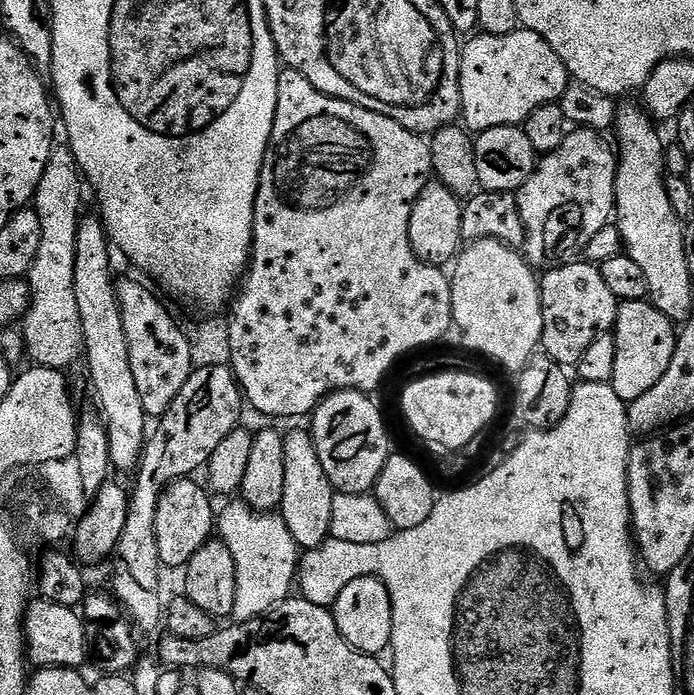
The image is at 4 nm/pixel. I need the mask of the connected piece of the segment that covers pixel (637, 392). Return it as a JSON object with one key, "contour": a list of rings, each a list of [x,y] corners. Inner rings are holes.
{"contour":[[[626,300],[616,309],[614,335],[618,355],[614,357],[612,389],[618,398],[631,402],[642,398],[666,374],[670,358],[674,358],[678,328],[648,300]]]}

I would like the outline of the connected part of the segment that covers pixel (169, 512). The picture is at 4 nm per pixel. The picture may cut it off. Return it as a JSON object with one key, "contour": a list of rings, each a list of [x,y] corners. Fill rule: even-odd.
{"contour":[[[192,478],[176,480],[160,495],[156,533],[158,558],[165,569],[183,569],[190,562],[190,558],[194,558],[194,554],[214,536],[214,508],[212,512],[211,500],[213,497],[206,491],[203,483],[195,484],[194,481]]]}

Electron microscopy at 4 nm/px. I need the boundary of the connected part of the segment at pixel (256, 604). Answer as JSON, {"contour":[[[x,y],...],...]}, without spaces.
{"contour":[[[242,500],[228,503],[216,518],[216,532],[223,541],[230,554],[234,557],[235,564],[235,600],[233,619],[237,623],[250,621],[255,617],[262,616],[270,609],[276,608],[282,601],[289,599],[294,581],[298,576],[298,549],[290,530],[286,530],[286,522],[275,511],[252,508]]]}

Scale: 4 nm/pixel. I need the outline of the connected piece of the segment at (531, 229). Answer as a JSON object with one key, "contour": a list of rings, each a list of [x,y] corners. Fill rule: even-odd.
{"contour":[[[577,127],[553,152],[539,157],[534,174],[521,186],[516,196],[520,217],[524,223],[524,247],[526,259],[533,269],[547,270],[575,261],[585,251],[598,230],[609,224],[616,210],[616,162],[613,145],[603,140],[594,128]]]}

